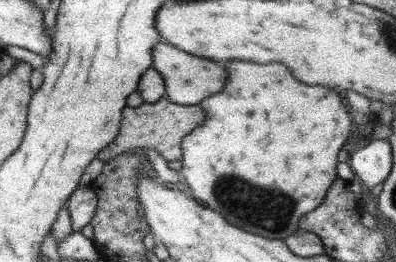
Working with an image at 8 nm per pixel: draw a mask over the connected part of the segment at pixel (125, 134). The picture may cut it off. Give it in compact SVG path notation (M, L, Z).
M166 97L159 99L155 103L144 102L137 107L126 106L123 109L123 118L120 122L119 132L115 136L115 141L103 148L97 154L99 160L107 162L117 155L137 148L153 148L161 152L163 158L168 162L181 159L181 143L187 133L191 133L197 126L206 119L206 111L200 104L193 106L179 105L171 102Z

